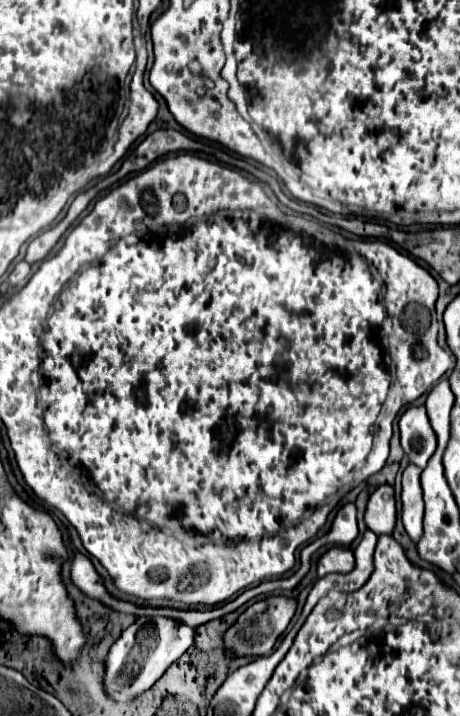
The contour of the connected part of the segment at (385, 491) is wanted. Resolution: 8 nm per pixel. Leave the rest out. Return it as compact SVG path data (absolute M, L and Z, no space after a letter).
M391 485L377 487L367 503L365 523L375 535L389 535L395 527L395 497Z

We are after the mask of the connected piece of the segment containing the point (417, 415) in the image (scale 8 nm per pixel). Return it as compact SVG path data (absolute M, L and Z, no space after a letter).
M409 407L399 419L399 429L405 455L413 465L425 469L429 457L435 453L437 447L437 437L431 429L425 407Z

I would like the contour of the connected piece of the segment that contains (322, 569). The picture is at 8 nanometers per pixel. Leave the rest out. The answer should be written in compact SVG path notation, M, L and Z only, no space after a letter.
M331 547L317 565L317 575L325 577L329 573L349 573L355 567L355 557L351 549Z

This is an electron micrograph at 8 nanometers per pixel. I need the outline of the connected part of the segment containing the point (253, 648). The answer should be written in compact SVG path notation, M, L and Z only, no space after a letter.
M267 597L267 599L255 601L253 605L249 605L223 635L223 655L225 655L225 659L269 655L275 647L275 641L287 629L291 617L295 615L295 609L297 609L295 599L285 599L285 597Z

